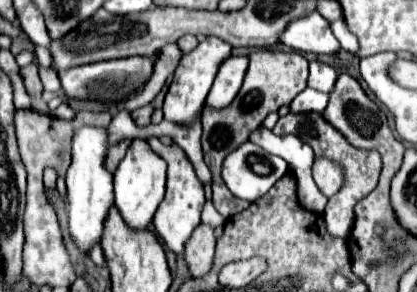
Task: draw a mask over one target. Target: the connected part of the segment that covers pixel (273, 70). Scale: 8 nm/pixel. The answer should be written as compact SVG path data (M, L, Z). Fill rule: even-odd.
M255 50L249 54L249 70L247 80L243 82L237 98L227 108L211 108L207 106L201 116L203 124L203 154L205 164L213 174L213 204L223 218L231 218L249 206L249 202L235 198L221 178L221 164L227 154L237 150L243 142L249 140L249 134L261 127L271 110L279 110L283 104L291 102L307 86L307 58L299 52L283 52L283 50Z

